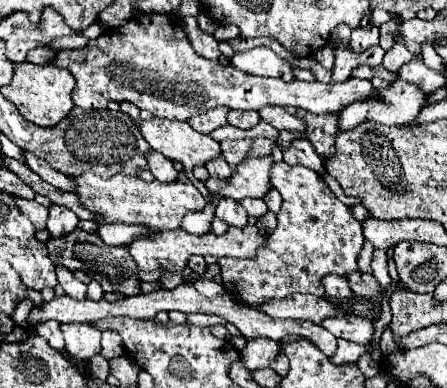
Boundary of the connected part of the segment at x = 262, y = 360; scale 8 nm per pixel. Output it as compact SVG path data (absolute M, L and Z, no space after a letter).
M250 339L248 345L242 349L240 353L240 361L250 369L260 369L260 367L268 367L276 357L278 353L282 351L282 345L276 343L276 341L270 341L270 339Z

